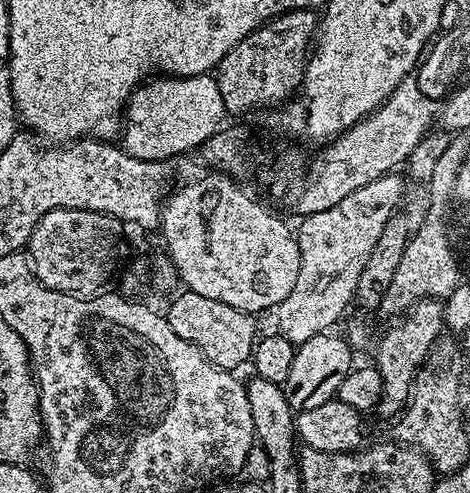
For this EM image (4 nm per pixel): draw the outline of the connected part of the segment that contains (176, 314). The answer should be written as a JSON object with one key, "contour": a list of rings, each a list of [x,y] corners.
{"contour":[[[187,289],[169,305],[166,318],[170,329],[182,337],[182,341],[190,341],[215,367],[224,371],[235,372],[236,367],[247,364],[252,357],[252,349],[256,345],[258,332],[251,314],[234,309],[234,305],[222,305],[222,301],[214,301],[210,297],[202,297],[202,293],[194,293]]]}

